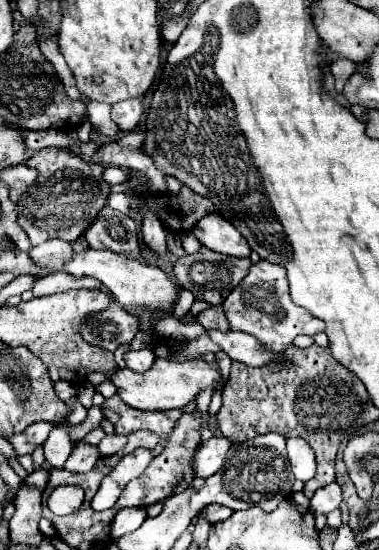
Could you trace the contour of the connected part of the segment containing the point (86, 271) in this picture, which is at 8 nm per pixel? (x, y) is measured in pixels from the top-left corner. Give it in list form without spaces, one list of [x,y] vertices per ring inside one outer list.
[[[85,247],[83,251],[73,251],[73,257],[63,265],[63,271],[73,277],[95,277],[99,279],[119,301],[119,305],[127,311],[131,309],[145,309],[145,311],[159,311],[173,307],[177,297],[177,283],[167,277],[159,267],[147,265],[137,259],[129,259],[125,255],[117,255],[113,251],[99,251]]]

